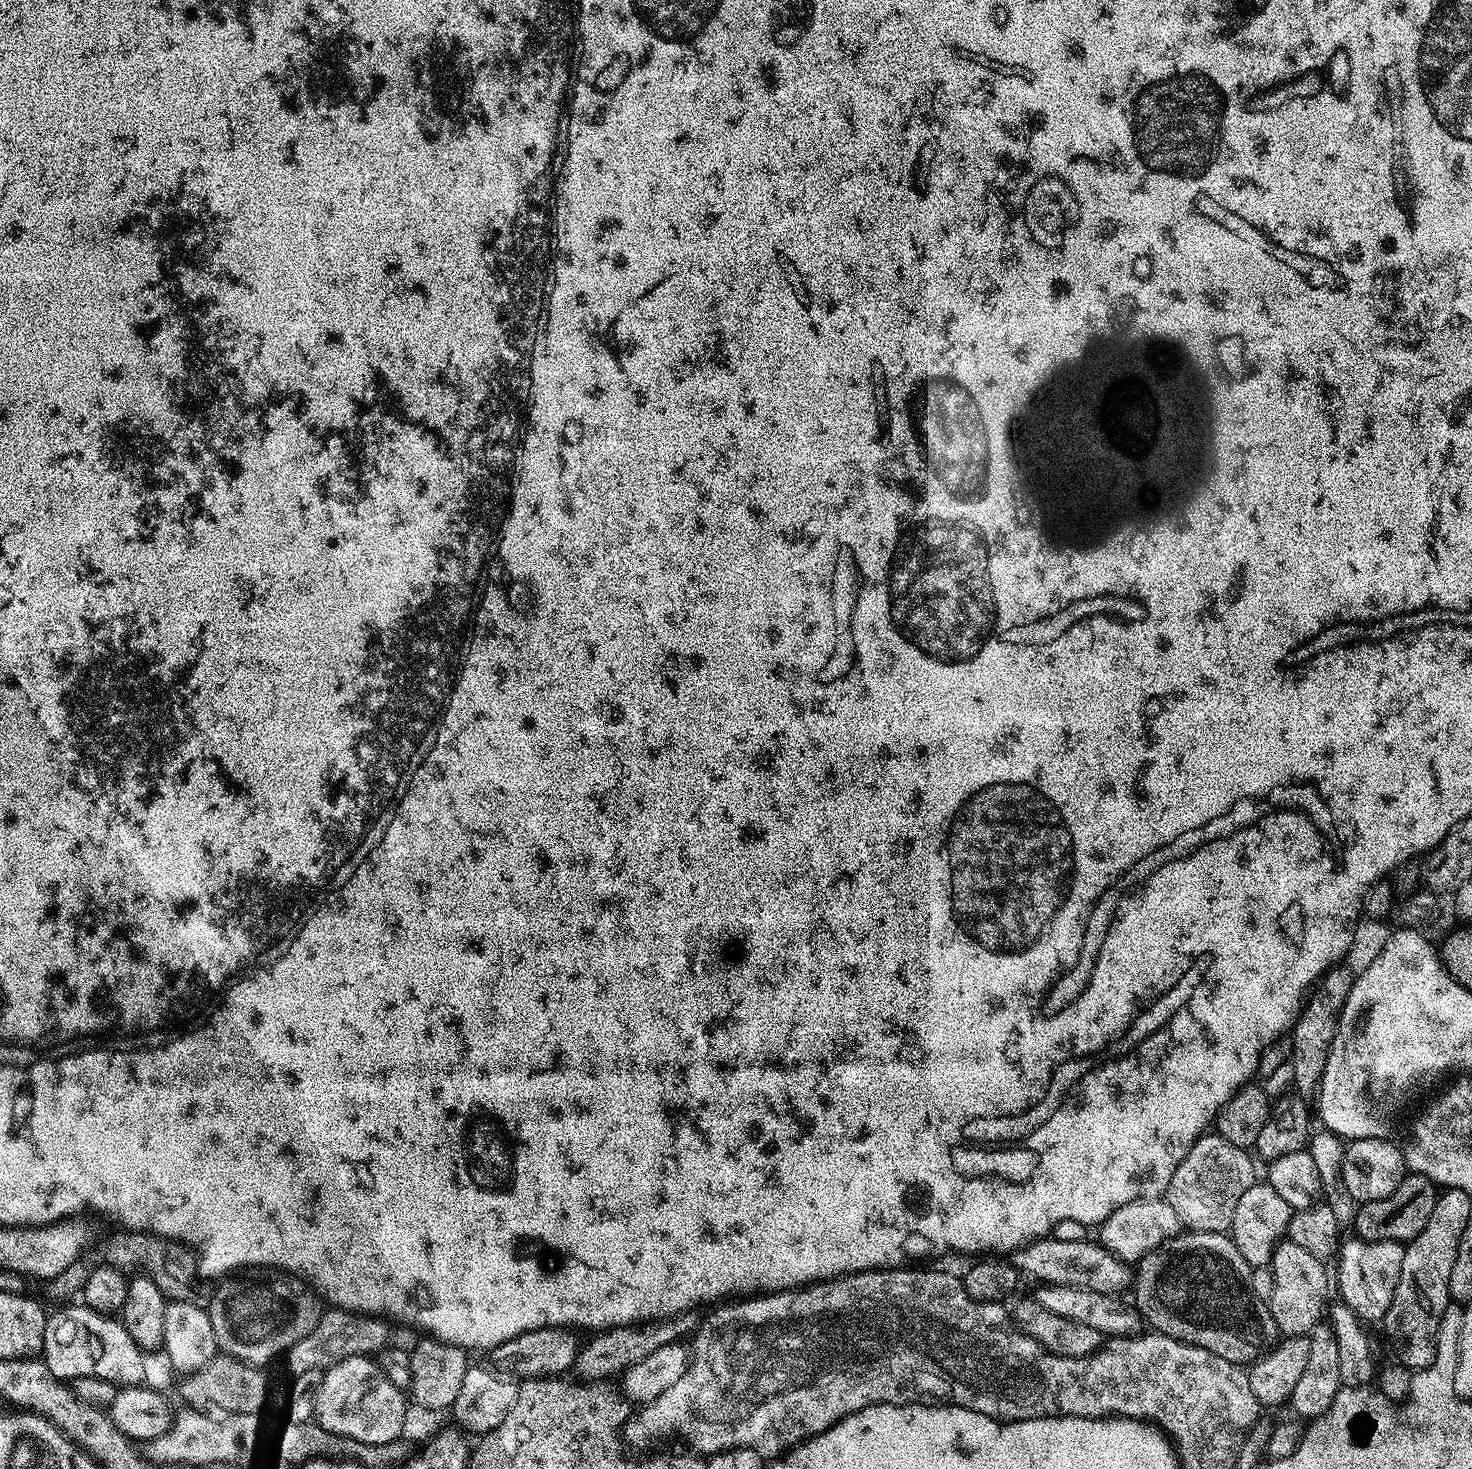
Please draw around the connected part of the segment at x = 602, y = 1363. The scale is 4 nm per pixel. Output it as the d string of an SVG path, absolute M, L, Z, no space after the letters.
M691 1310L666 1316L661 1320L648 1320L645 1324L628 1324L624 1328L609 1328L601 1334L595 1335L598 1337L581 1349L575 1367L580 1368L581 1373L579 1372L579 1375L587 1380L605 1380L619 1377L627 1372L630 1366L642 1362L642 1358L654 1354L654 1350L659 1350L662 1346L687 1341L700 1327L701 1323L701 1313Z

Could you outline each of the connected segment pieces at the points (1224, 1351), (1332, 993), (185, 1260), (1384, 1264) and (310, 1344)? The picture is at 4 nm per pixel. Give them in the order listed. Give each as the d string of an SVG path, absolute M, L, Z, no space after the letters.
M1181 1230L1176 1235L1169 1238L1166 1242L1162 1242L1154 1250L1150 1250L1144 1255L1134 1268L1134 1289L1136 1288L1136 1303L1139 1315L1149 1320L1151 1327L1157 1332L1161 1332L1164 1336L1169 1336L1175 1340L1180 1340L1184 1344L1193 1344L1202 1350L1210 1350L1214 1354L1218 1354L1218 1358L1226 1358L1230 1362L1241 1366L1251 1365L1257 1356L1261 1355L1262 1350L1267 1349L1269 1345L1277 1339L1276 1323L1272 1317L1272 1312L1265 1301L1258 1299L1252 1293L1251 1287L1246 1283L1245 1273L1249 1271L1250 1264L1245 1257L1240 1255L1240 1250L1236 1246L1236 1241L1231 1235L1223 1232L1194 1232L1191 1230Z
M1333 966L1316 981L1300 1009L1299 1016L1296 1017L1296 1023L1290 1029L1292 1061L1294 1062L1292 1083L1297 1093L1312 1094L1320 1086L1326 1058L1340 1026L1340 1015L1352 989L1354 972L1344 967Z
M118 1231L104 1244L103 1263L121 1270L136 1268L132 1270L149 1276L169 1301L189 1299L188 1272L194 1272L196 1268L196 1258L191 1247L165 1236L155 1236L152 1232Z
M1351 1238L1352 1240L1345 1239L1341 1243L1338 1249L1338 1261L1340 1260L1340 1265L1337 1266L1336 1272L1334 1268L1334 1284L1340 1287L1340 1296L1339 1299L1345 1304L1346 1307L1349 1307L1350 1310L1354 1312L1357 1318L1361 1322L1368 1322L1368 1320L1376 1320L1376 1322L1383 1321L1386 1310L1390 1310L1390 1302L1394 1298L1394 1290L1398 1286L1398 1274L1402 1274L1402 1258L1404 1257L1405 1245L1398 1240L1361 1240L1359 1238Z
M333 1307L328 1311L321 1315L318 1326L314 1326L314 1330L306 1334L306 1338L302 1338L294 1347L288 1349L286 1361L288 1360L288 1368L293 1372L293 1377L300 1377L310 1370L323 1373L327 1369L338 1366L338 1362L346 1362L346 1358L375 1357L393 1343L393 1325L387 1319L365 1316L358 1312L347 1312L345 1308L338 1307Z

